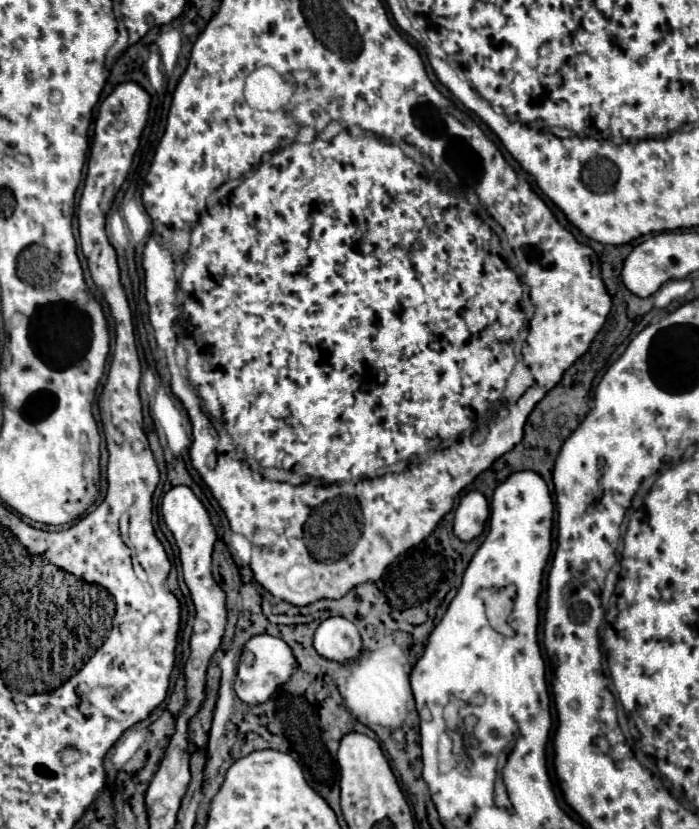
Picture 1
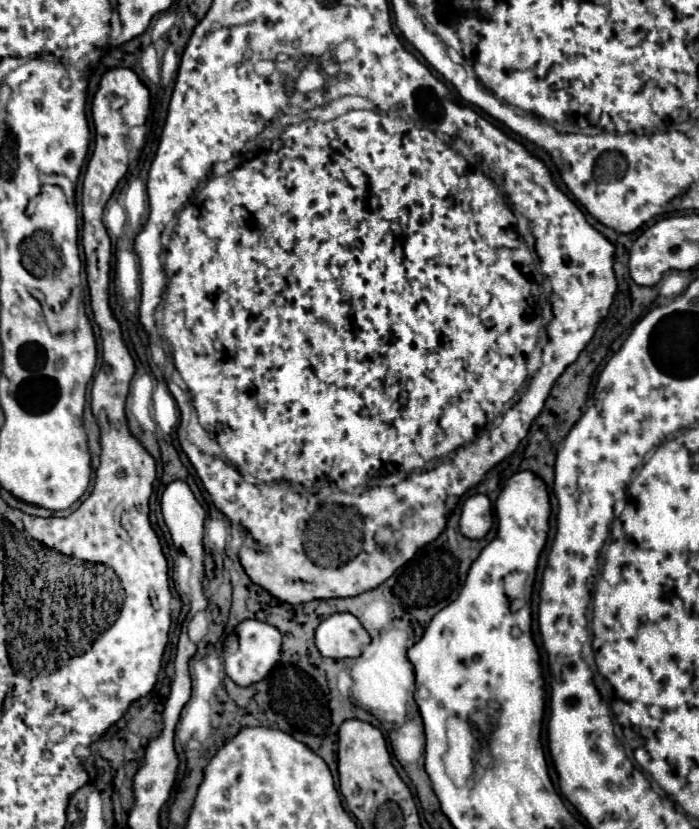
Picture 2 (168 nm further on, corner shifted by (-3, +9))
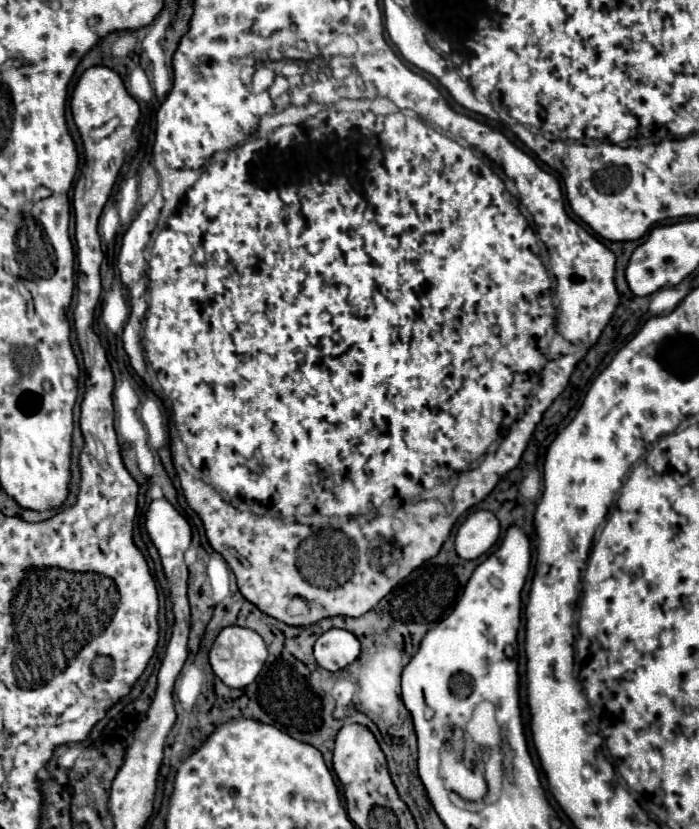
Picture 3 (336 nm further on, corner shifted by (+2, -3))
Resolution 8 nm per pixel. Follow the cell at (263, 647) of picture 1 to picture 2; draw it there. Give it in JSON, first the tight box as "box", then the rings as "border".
{"box":[223,620,283,686],"border":[[[259,620],[241,622],[235,628],[235,632],[227,636],[227,642],[225,642],[223,662],[225,662],[227,676],[239,686],[251,686],[263,680],[263,676],[267,676],[267,672],[271,672],[271,668],[279,662],[281,638],[283,638],[281,632],[267,622],[259,622]]]}

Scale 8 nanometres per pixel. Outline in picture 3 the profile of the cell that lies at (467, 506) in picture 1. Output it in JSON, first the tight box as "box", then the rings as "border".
{"box":[456,510,500,560],"border":[[[478,510],[466,518],[456,534],[456,552],[462,560],[476,560],[488,552],[500,536],[500,522],[488,510]]]}

